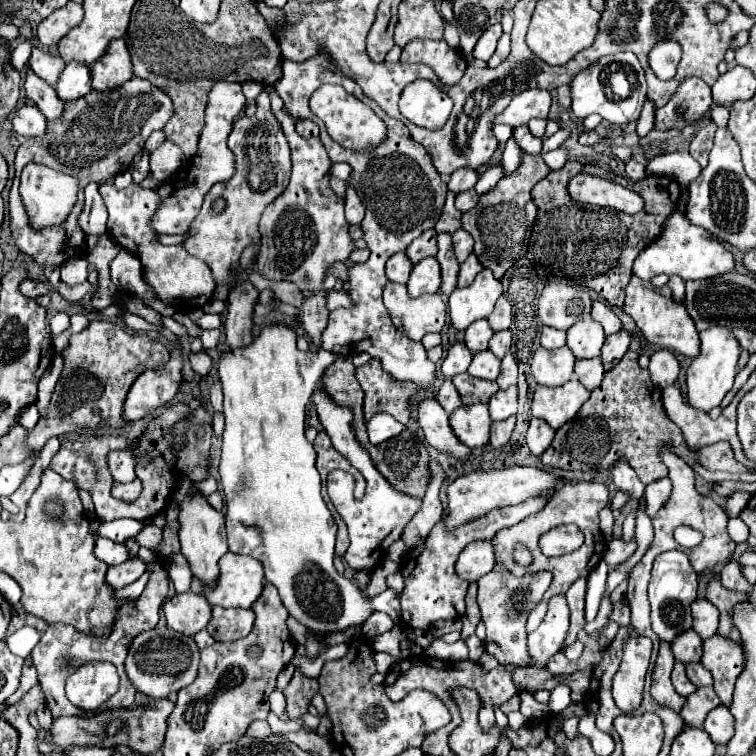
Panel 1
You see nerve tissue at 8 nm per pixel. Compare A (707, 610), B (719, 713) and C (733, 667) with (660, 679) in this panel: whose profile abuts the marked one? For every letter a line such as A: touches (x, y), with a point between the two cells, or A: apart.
A: apart
B: apart
C: apart

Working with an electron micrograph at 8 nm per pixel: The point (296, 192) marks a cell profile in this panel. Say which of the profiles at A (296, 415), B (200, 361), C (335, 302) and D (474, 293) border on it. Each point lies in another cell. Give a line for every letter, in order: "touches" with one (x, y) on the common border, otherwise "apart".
A: touches (314, 351)
B: apart
C: touches (326, 301)
D: apart

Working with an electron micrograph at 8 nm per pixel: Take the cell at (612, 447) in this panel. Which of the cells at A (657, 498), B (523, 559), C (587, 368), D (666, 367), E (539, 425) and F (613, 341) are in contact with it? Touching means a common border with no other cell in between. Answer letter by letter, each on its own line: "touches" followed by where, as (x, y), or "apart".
A: touches (656, 480)
B: apart
C: touches (600, 382)
D: touches (652, 381)
E: touches (549, 444)
F: touches (618, 361)

